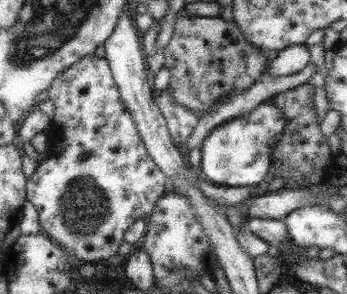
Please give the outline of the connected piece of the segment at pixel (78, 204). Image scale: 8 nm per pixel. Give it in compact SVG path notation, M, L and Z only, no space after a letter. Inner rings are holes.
M87 55L75 62L51 82L46 94L54 106L51 131L47 136L49 153L28 179L27 199L37 212L41 232L65 249L72 260L81 264L107 259L118 253L126 230L144 214L150 214L162 197L162 192L167 189L164 188L163 171L147 153L104 57Z

